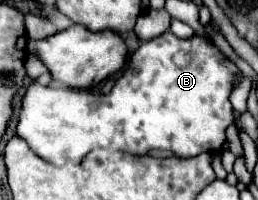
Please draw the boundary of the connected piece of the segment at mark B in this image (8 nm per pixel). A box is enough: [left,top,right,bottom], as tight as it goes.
[17,31,237,167]

